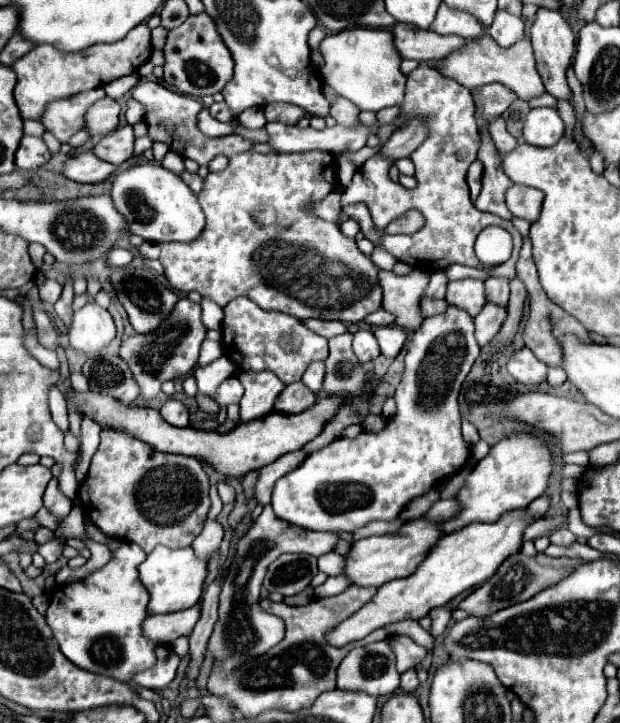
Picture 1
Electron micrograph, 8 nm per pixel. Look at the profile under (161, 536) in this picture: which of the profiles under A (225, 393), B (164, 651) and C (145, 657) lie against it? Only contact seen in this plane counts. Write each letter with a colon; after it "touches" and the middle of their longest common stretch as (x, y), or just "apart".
A: apart
B: apart
C: touches (136, 544)

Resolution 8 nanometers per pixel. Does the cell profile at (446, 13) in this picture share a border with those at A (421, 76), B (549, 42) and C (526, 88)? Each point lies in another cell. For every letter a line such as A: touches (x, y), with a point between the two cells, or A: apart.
A: apart
B: apart
C: touches (477, 37)

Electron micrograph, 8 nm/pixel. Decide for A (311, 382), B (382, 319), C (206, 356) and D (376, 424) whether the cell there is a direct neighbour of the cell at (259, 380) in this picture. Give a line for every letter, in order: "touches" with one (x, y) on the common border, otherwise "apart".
A: apart
B: apart
C: apart
D: apart

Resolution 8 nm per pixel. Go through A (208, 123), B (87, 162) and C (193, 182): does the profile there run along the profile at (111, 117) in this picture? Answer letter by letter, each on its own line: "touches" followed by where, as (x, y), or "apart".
A: apart
B: apart
C: apart

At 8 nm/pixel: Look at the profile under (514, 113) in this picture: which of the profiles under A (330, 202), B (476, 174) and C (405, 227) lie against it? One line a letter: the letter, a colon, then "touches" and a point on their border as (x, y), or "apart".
A: apart
B: apart
C: apart

